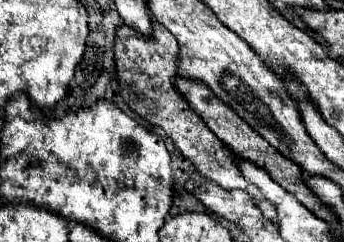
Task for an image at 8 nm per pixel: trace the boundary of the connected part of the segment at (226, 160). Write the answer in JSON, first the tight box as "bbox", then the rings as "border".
{"bbox":[114,22,278,222],"border":[[[154,22],[154,32],[150,36],[142,36],[130,26],[120,26],[116,30],[114,54],[118,80],[122,84],[122,98],[126,100],[126,104],[136,114],[140,114],[142,118],[146,114],[148,122],[162,128],[166,136],[172,140],[172,144],[198,168],[198,172],[204,178],[214,180],[226,190],[240,188],[248,192],[256,200],[262,214],[272,222],[278,222],[274,204],[262,198],[262,192],[252,182],[246,182],[238,164],[238,156],[216,138],[216,134],[202,122],[202,118],[188,106],[184,96],[176,90],[174,82],[178,78],[178,62],[180,62],[180,48],[176,38],[158,22]]]}

